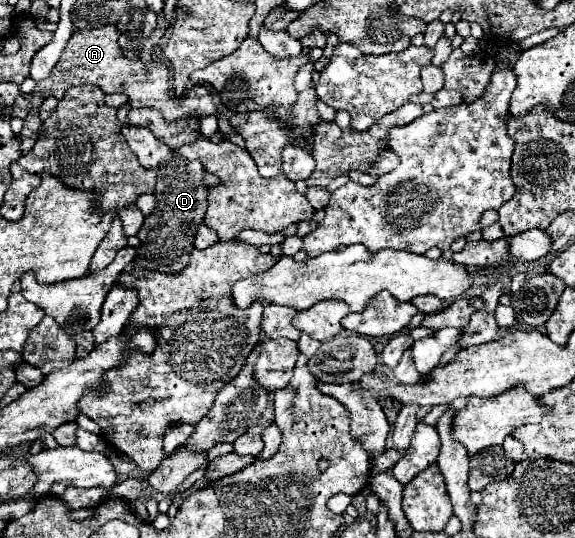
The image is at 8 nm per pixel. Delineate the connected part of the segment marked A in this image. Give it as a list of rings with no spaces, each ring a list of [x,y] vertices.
[[[115,25],[73,31],[67,47],[61,53],[59,63],[53,67],[53,71],[49,73],[47,79],[43,79],[35,85],[37,91],[61,99],[69,87],[93,83],[93,85],[99,85],[105,93],[125,93],[132,108],[150,107],[160,110],[167,121],[181,119],[183,115],[187,115],[191,111],[199,111],[201,117],[219,115],[215,109],[213,97],[205,87],[195,85],[193,89],[187,91],[187,95],[173,97],[169,91],[167,65],[161,59],[153,59],[147,65],[141,59],[127,59],[123,55],[123,49],[119,49],[117,37],[119,37],[119,33],[117,33]]]

